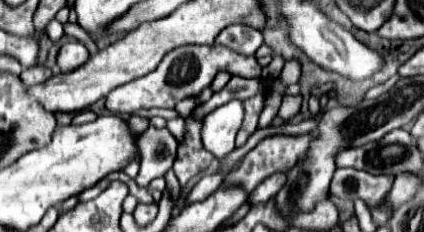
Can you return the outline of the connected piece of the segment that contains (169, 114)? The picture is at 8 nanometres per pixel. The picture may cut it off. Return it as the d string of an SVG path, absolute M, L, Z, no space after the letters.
M153 108L149 110L138 110L138 114L140 114L140 116L144 116L144 114L146 114L146 116L148 116L148 119L151 119L152 117L155 117L155 116L161 116L166 120L179 117L175 109Z

